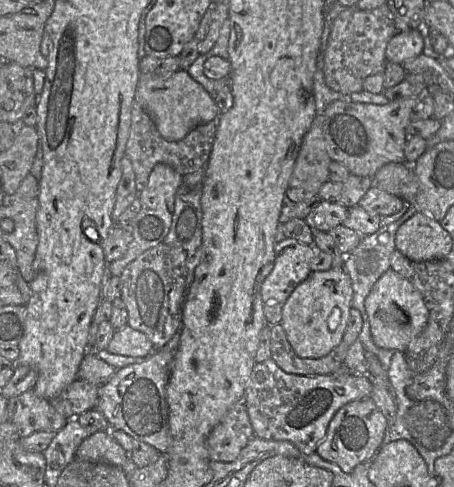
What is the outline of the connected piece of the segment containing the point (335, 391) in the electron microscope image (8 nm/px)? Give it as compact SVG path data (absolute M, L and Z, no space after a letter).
M272 358L256 363L247 383L244 404L251 422L254 436L266 440L286 440L293 443L303 455L316 452L317 445L324 439L334 414L345 404L370 398L373 389L367 374L337 371L333 374L296 375L283 371Z

